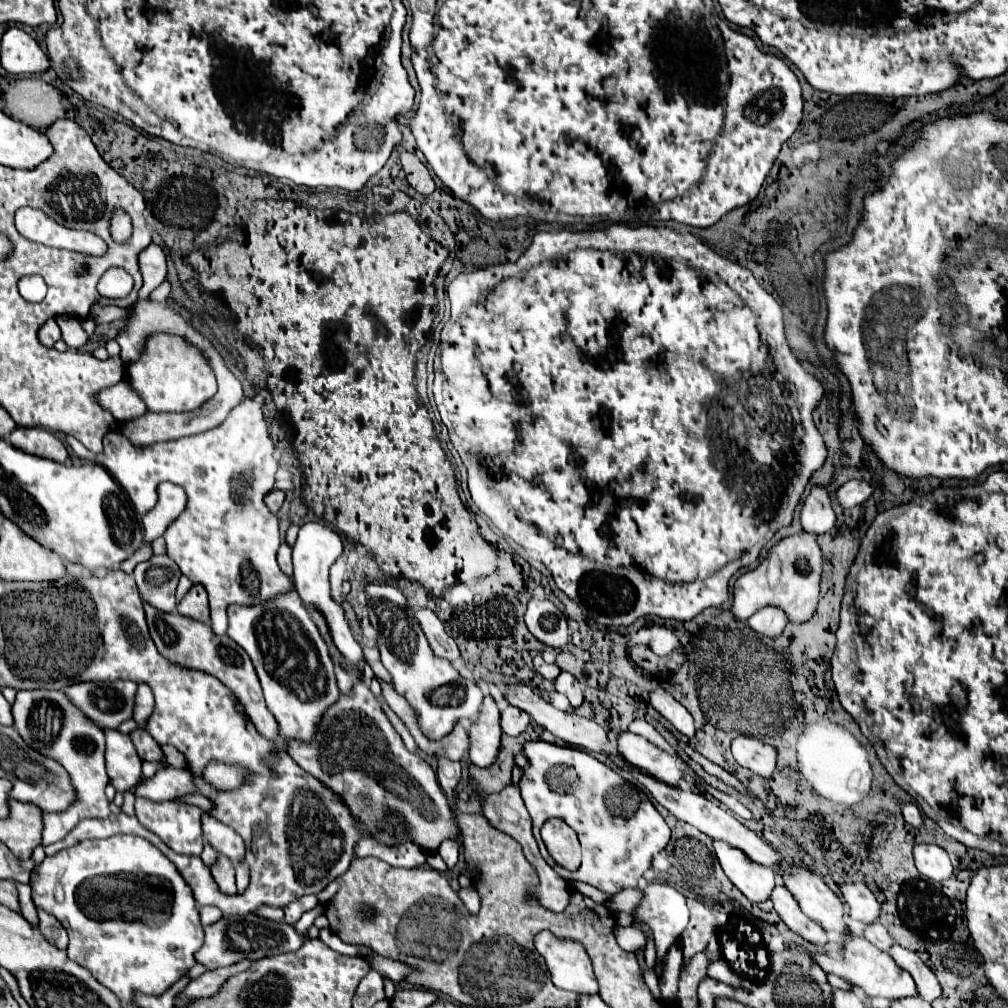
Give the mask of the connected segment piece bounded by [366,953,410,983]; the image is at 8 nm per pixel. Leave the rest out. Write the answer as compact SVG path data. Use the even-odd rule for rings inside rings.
M374 953L374 957L366 957L372 961L372 969L376 969L378 973L382 973L382 977L390 977L394 983L402 983L404 977L410 973L410 969L406 965L400 965L392 959L380 957L378 953Z

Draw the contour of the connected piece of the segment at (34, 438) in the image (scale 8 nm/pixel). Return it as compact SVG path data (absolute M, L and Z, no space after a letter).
M16 427L10 433L10 443L18 445L18 449L22 451L60 463L64 463L68 457L66 445L52 431L40 427Z

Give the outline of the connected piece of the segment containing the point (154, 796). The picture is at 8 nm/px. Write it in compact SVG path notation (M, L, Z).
M164 765L152 778L141 781L135 788L134 795L152 801L172 801L194 793L194 789L196 787L192 785L192 777L186 773L186 769Z

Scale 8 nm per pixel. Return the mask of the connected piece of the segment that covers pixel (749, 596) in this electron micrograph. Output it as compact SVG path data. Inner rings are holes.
M798 533L782 539L770 551L770 555L762 561L762 565L750 573L744 573L734 583L734 601L730 613L736 621L748 619L762 607L778 607L786 613L788 623L804 623L808 621L818 605L818 583L822 575L822 551L812 533Z

